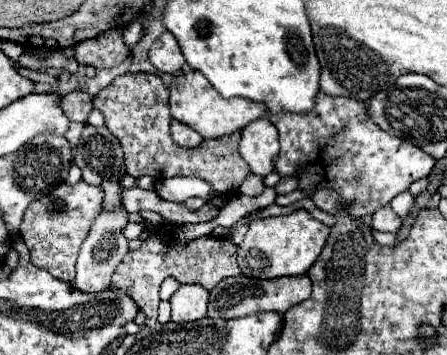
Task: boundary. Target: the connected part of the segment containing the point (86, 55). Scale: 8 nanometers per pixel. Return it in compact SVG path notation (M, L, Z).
M110 28L96 36L94 40L80 42L76 46L76 60L80 64L90 64L94 68L114 68L128 60L132 50L128 50L122 28Z

